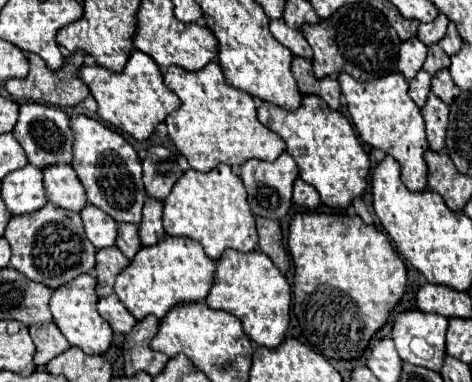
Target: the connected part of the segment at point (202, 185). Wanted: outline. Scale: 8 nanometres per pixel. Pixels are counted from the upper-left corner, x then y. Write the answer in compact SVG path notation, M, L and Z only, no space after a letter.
M218 165L210 173L186 171L164 201L164 231L170 237L188 237L198 241L212 261L218 261L226 249L242 253L258 247L254 215L248 205L248 193L240 177L228 167Z

